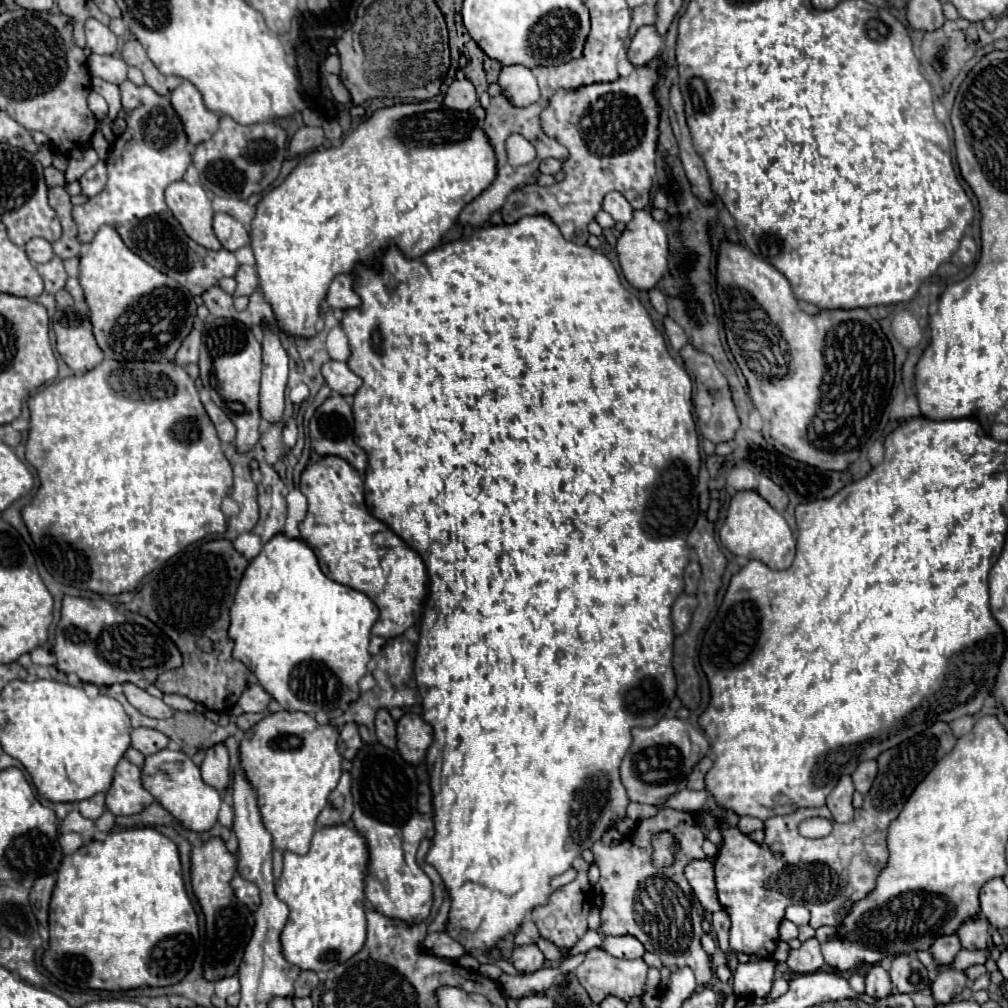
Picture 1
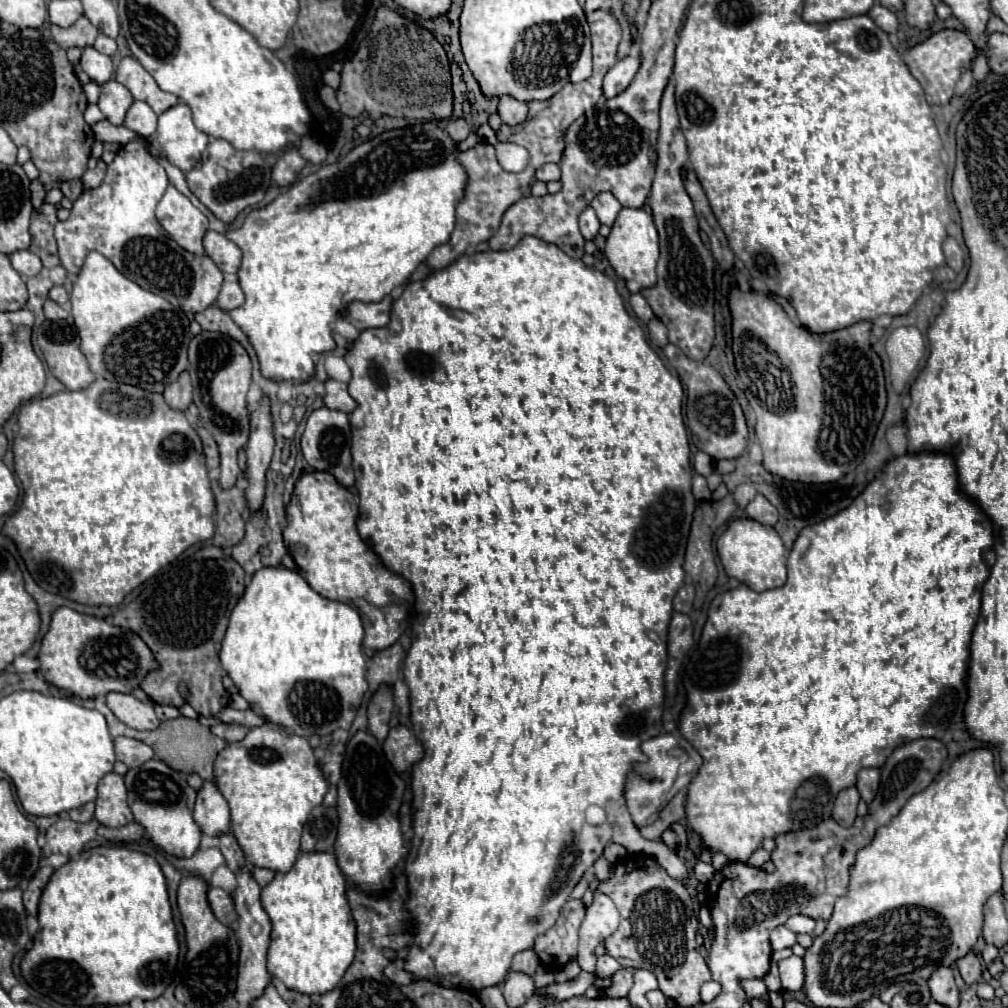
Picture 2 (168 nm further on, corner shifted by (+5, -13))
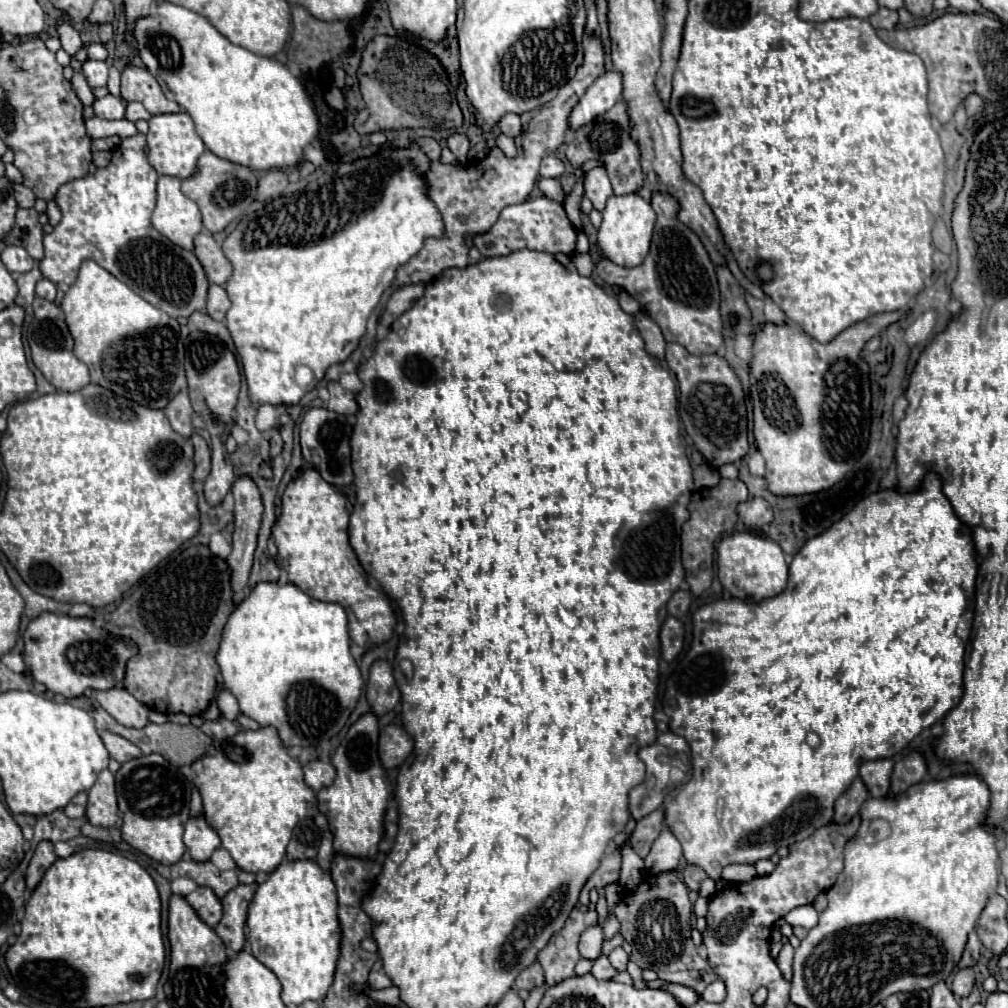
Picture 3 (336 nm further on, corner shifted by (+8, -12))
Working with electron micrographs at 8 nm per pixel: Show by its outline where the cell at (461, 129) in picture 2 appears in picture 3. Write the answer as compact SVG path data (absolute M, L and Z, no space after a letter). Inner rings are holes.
M453 133L453 135L447 139L447 147L449 147L451 153L457 157L457 161L459 161L461 167L465 167L465 165L469 163L467 153L469 153L471 143L469 143L469 139L467 139L465 135L461 135L461 133Z

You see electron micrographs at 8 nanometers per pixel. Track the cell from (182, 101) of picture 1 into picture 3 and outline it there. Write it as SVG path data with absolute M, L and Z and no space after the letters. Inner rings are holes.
M173 113L173 115L153 115L149 119L147 149L149 149L147 159L159 175L187 179L191 177L191 173L195 173L197 159L205 151L205 145L193 127L193 119L187 113Z

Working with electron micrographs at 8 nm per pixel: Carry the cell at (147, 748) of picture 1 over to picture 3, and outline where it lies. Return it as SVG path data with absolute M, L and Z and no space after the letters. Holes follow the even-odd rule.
M103 731L103 733L101 733L101 739L103 739L103 743L105 743L109 755L111 755L115 761L119 761L119 763L129 761L131 757L139 757L139 755L141 755L139 747L133 745L131 741L127 741L127 739L123 739L121 735Z

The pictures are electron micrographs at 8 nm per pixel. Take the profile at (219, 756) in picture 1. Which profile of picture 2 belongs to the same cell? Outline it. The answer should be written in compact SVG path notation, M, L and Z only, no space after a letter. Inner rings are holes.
M204 782L198 790L194 820L202 826L202 832L210 836L230 830L230 808L214 782Z

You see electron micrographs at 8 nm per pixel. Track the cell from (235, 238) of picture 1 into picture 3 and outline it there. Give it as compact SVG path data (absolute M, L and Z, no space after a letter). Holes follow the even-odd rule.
M199 233L195 237L195 255L205 269L209 283L225 285L231 277L231 263L223 257L219 243L213 239L211 233Z

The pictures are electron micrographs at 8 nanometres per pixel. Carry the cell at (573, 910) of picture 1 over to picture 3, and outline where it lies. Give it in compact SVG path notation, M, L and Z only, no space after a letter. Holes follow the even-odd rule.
M579 909L571 911L565 927L559 933L555 933L555 937L539 953L539 963L545 971L547 985L557 985L559 981L573 975L575 963L581 959L577 949L579 935L593 925L597 925L595 909L589 909L587 913L581 913Z

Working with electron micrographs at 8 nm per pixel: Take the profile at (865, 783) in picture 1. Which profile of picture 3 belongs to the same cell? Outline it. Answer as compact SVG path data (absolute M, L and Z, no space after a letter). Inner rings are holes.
M875 759L865 761L859 769L863 783L867 785L871 797L885 797L891 785L891 771L895 761L893 759Z

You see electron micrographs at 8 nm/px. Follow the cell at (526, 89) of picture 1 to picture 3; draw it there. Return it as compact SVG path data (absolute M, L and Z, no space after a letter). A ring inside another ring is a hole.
M507 113L507 115L499 121L499 129L501 129L503 135L507 135L507 137L511 137L511 139L515 139L517 135L521 135L521 119L519 119L519 115Z

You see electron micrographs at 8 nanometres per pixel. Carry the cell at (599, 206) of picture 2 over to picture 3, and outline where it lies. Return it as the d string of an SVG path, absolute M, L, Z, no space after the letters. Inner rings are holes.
M595 167L595 169L587 171L585 179L583 179L583 187L585 187L585 197L591 199L593 207L597 211L603 211L603 205L605 205L607 197L613 195L607 171L601 169L601 167Z

